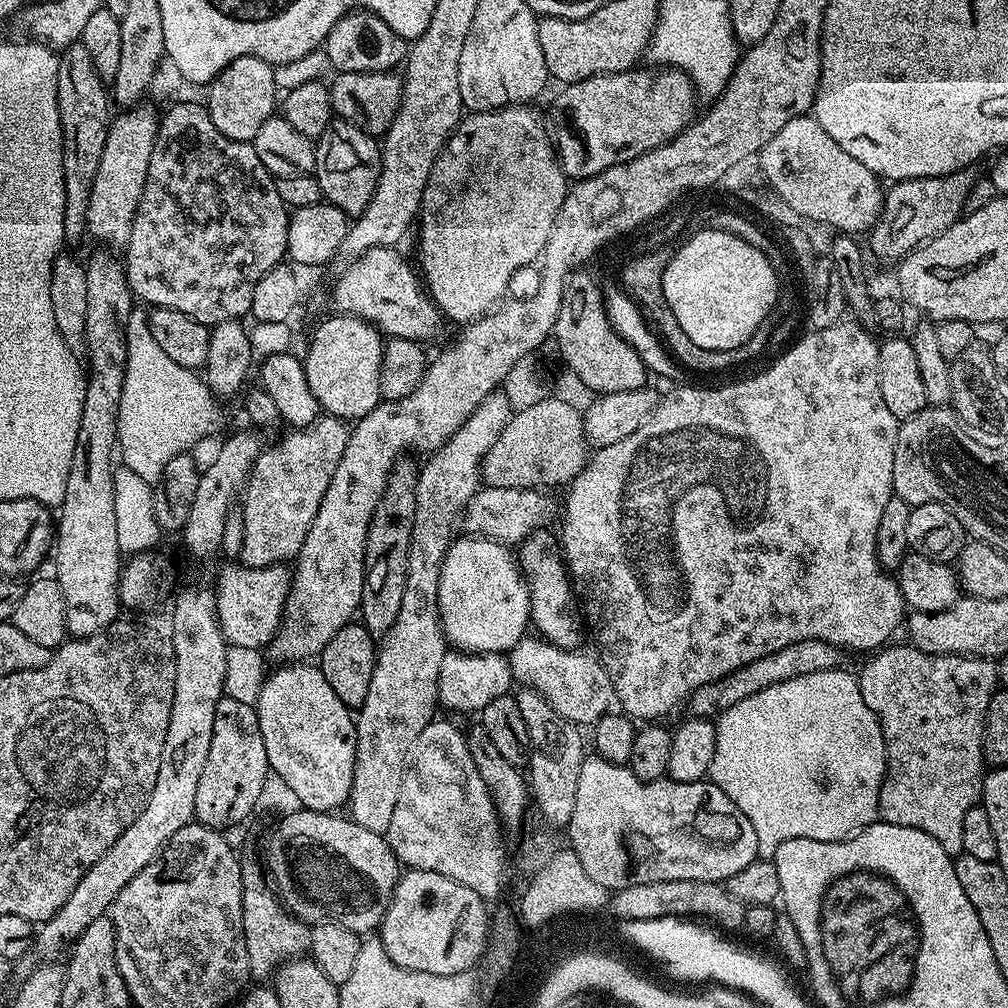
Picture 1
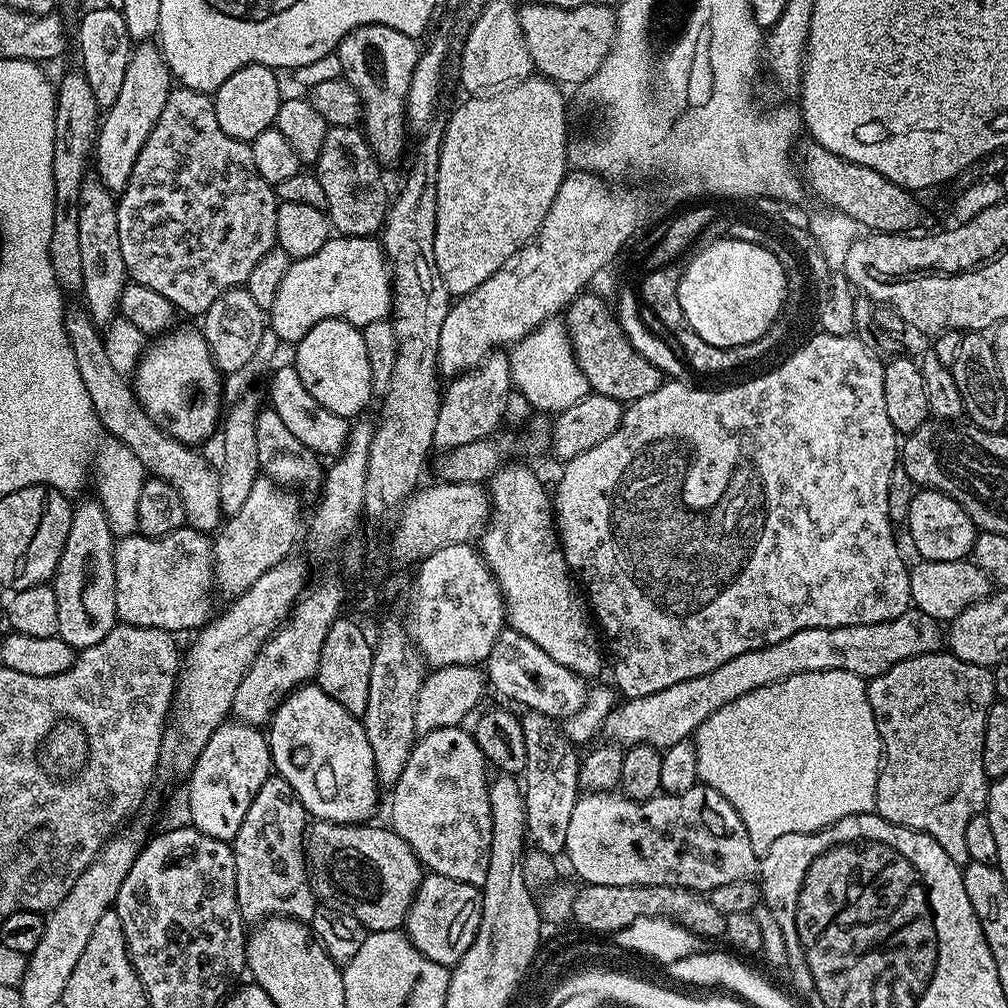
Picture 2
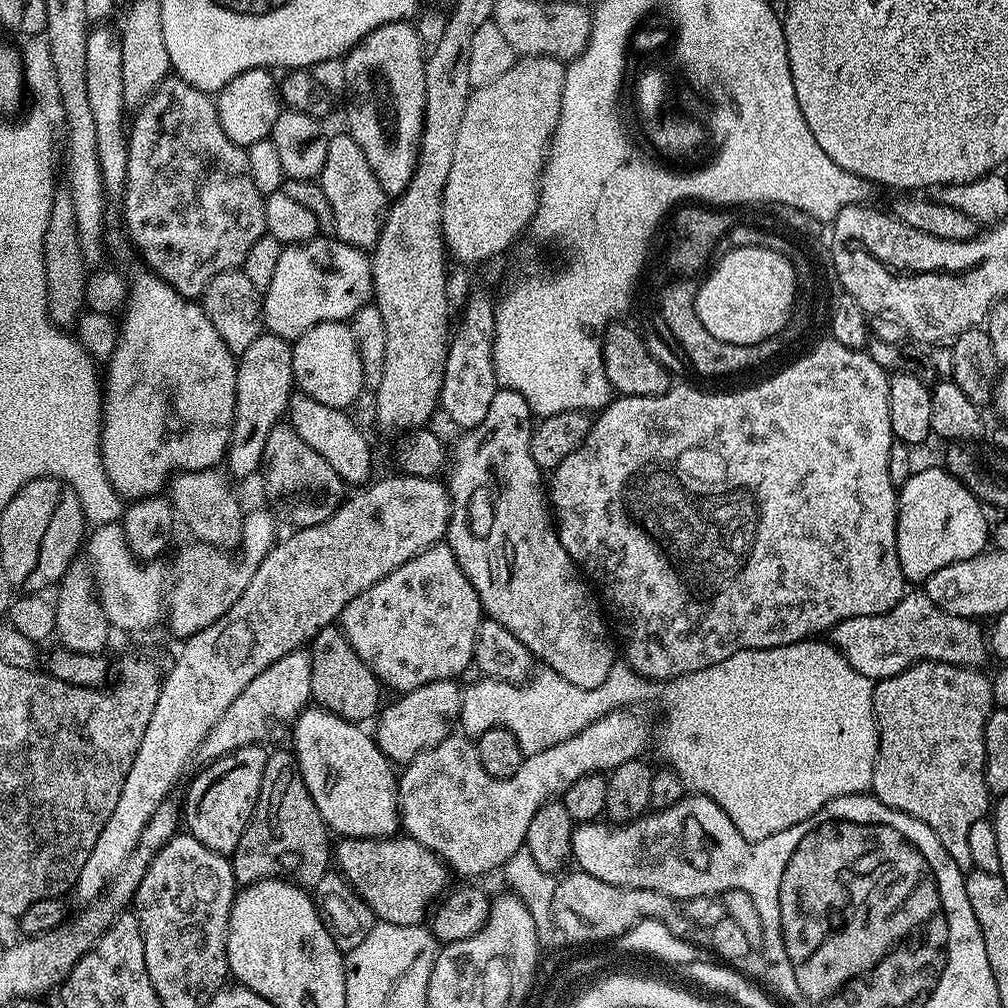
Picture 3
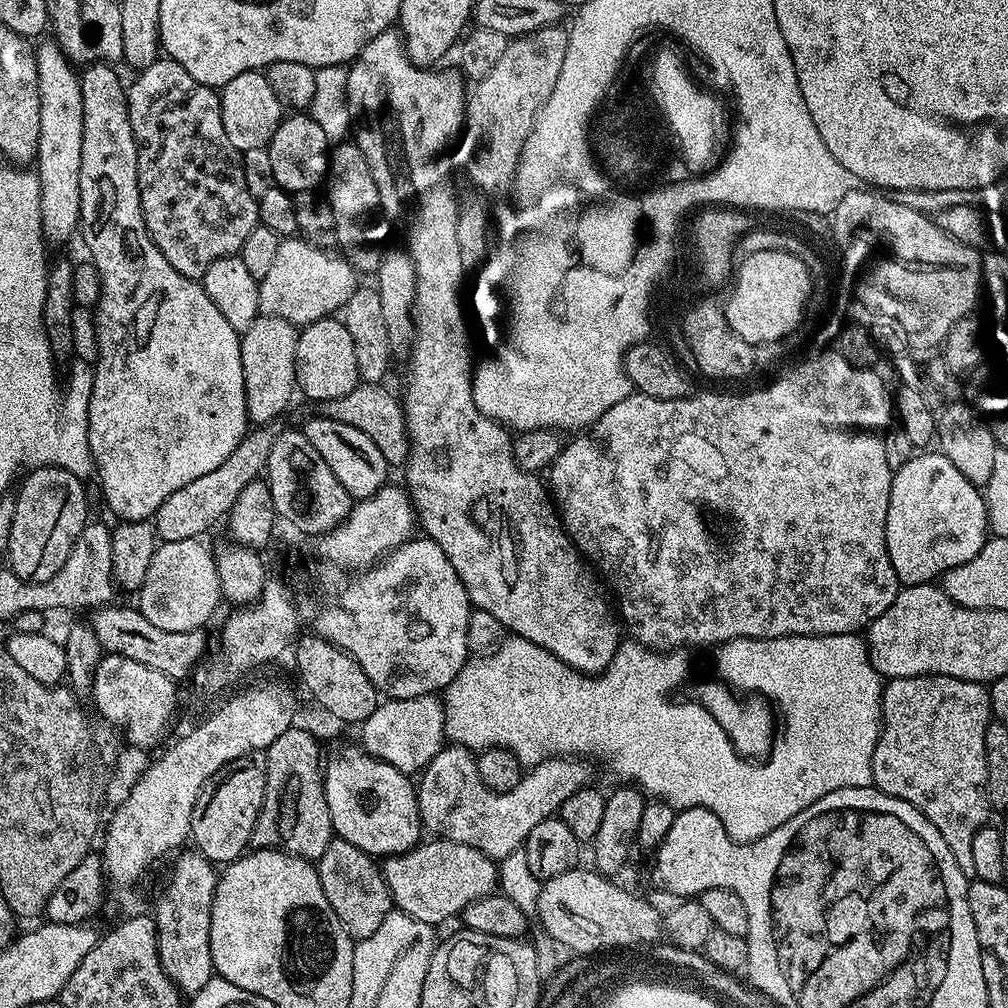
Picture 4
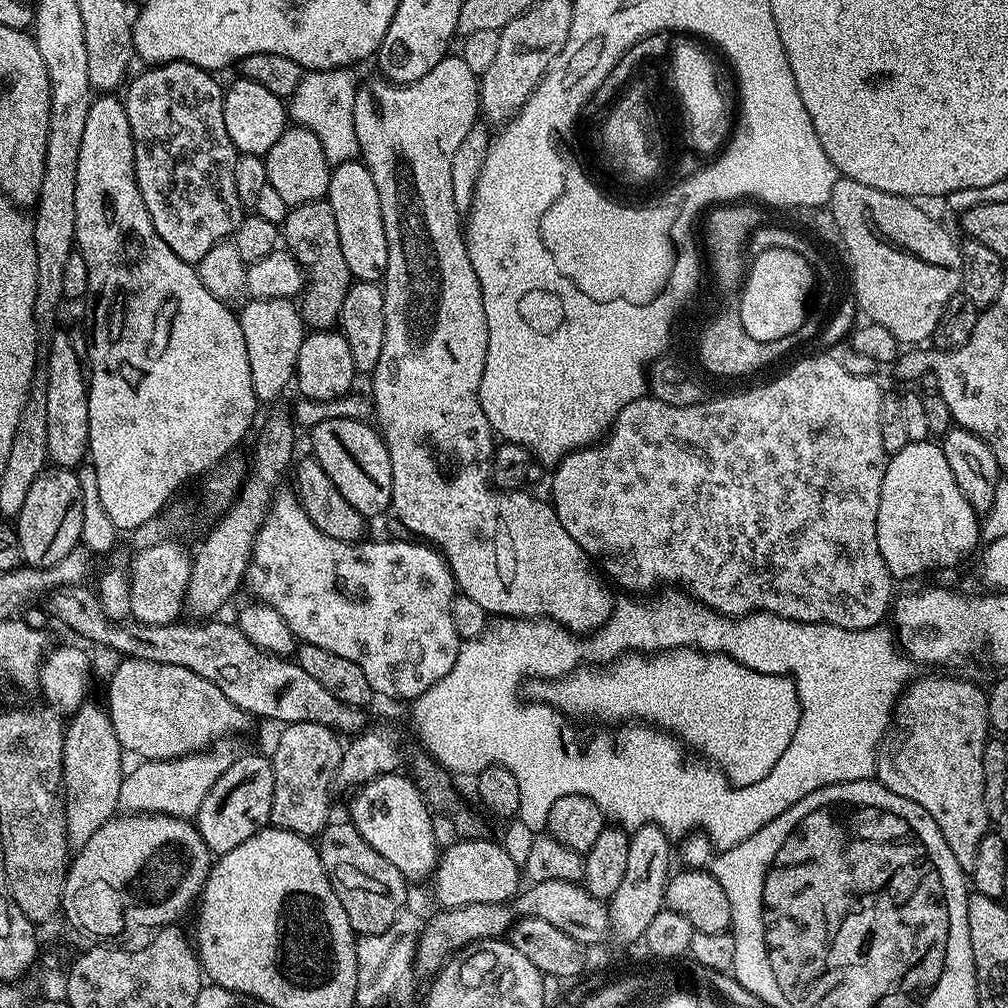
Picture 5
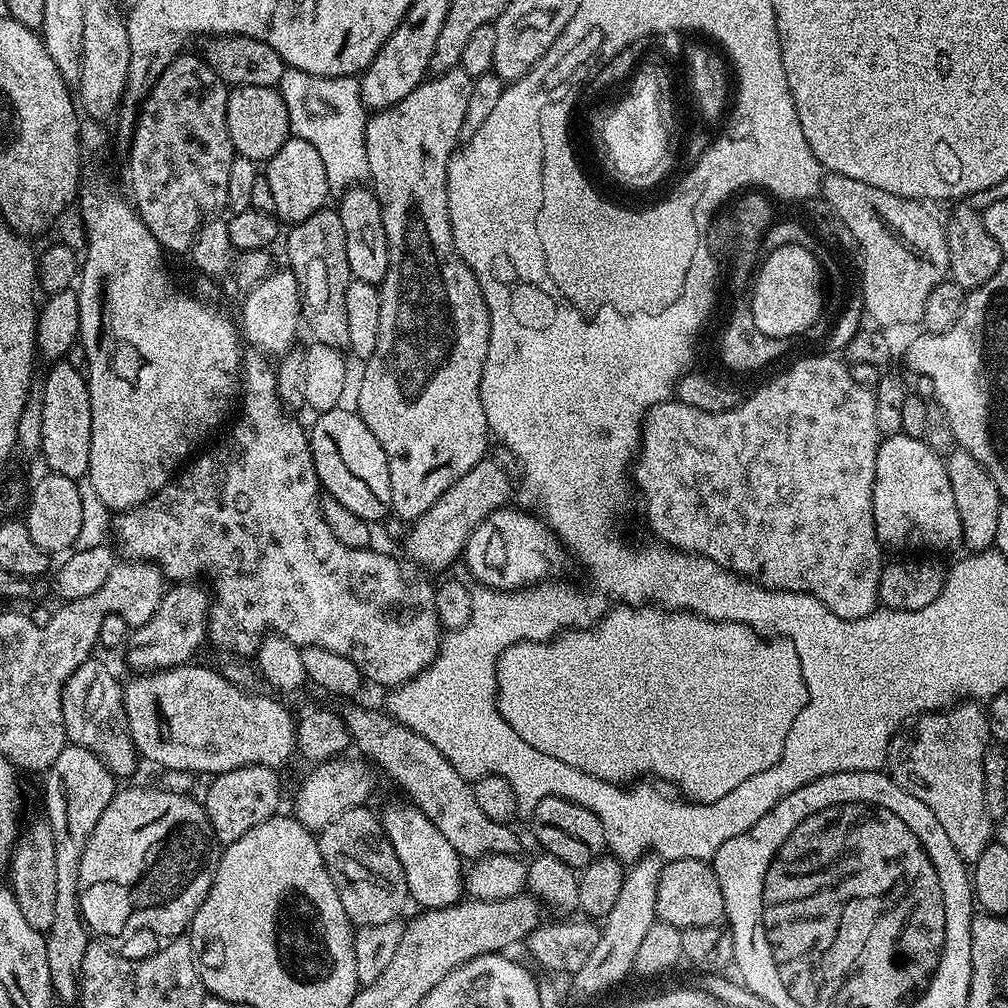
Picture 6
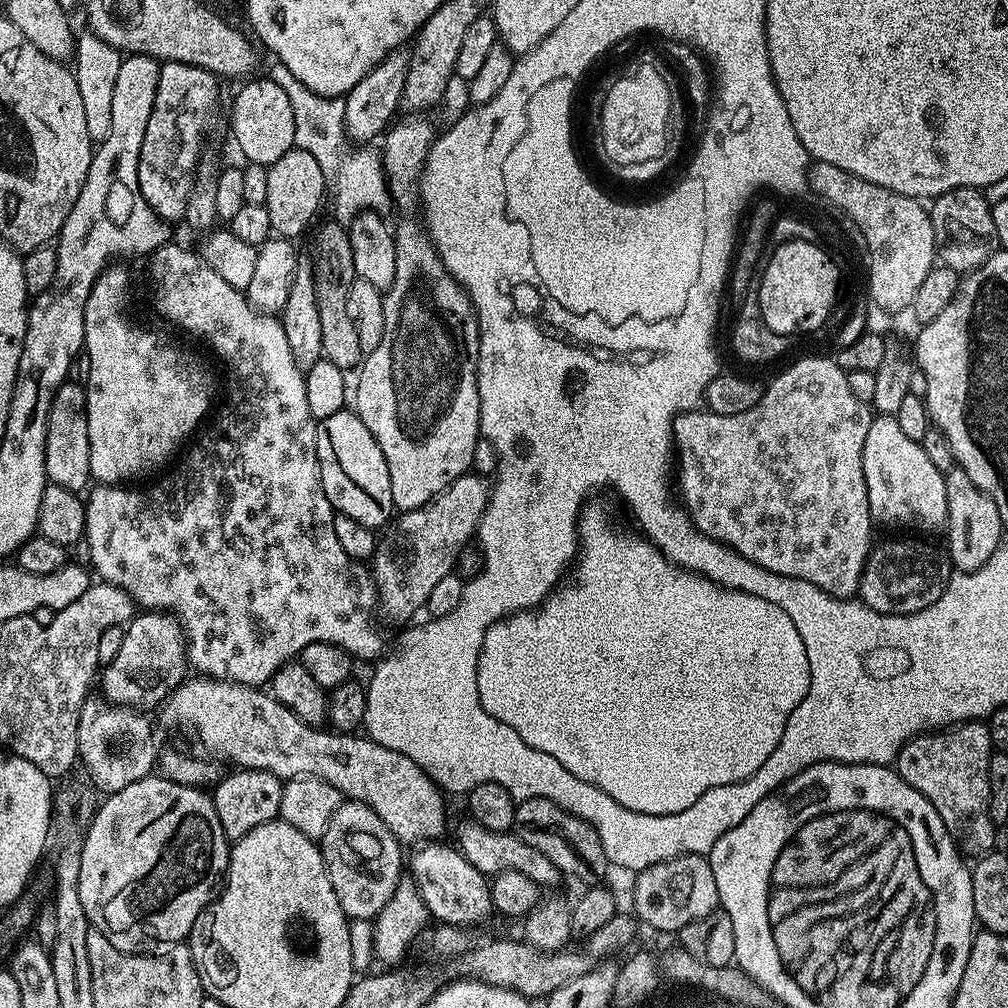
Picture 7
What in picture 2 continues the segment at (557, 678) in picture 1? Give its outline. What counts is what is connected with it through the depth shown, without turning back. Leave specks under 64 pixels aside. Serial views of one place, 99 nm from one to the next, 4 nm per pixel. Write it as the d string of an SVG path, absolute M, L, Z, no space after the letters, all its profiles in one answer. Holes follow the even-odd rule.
M505 627L498 634L490 650L486 661L486 680L491 691L493 688L498 695L521 704L521 709L541 712L553 718L575 717L590 699L590 691L584 685L587 684L585 677L566 670L566 666L558 666L558 662L554 662L554 658L550 658L542 646L530 642L530 638L510 627Z

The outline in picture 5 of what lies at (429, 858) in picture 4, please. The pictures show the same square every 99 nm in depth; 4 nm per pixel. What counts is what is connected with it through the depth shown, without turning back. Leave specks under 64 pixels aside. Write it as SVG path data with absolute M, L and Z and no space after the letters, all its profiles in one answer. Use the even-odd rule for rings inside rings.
M489 838L479 840L457 839L448 849L439 853L430 877L432 892L441 909L461 908L467 904L508 904L521 891L522 870L510 858L503 843Z

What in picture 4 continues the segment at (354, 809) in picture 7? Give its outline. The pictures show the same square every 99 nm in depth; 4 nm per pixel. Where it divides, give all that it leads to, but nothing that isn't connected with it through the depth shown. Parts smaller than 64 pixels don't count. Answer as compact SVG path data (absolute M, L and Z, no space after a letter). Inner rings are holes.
M333 838L330 846L326 846L326 854L322 854L318 862L318 871L322 890L326 890L326 898L330 906L334 906L334 914L338 914L353 941L370 938L370 934L382 926L382 918L393 911L392 895L384 881L381 865L368 853L358 850L358 846Z

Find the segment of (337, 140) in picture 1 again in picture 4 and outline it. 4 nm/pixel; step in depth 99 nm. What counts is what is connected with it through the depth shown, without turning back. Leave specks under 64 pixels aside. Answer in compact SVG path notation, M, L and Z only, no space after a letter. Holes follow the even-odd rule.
M340 142L331 149L327 188L326 199L332 208L336 227L334 244L339 255L343 256L357 273L376 273L386 251L384 243L388 240L390 225L385 220L384 213L380 211L378 186L374 186L374 174L370 174L366 154L362 154L362 150L355 142Z

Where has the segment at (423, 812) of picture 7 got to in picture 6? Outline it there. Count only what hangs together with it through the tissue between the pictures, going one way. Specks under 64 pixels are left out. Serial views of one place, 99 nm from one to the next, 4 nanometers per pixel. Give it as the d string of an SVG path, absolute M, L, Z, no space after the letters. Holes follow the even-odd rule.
M189 662L183 664L181 668L164 668L161 672L149 672L147 674L137 675L137 680L132 680L129 684L123 685L124 689L124 709L126 710L126 718L130 726L130 732L136 743L137 753L141 757L144 756L148 760L153 760L156 764L161 764L161 769L170 772L186 772L189 774L197 774L196 772L212 772L211 774L219 774L229 772L235 768L245 768L246 766L266 766L277 770L283 769L282 766L293 755L297 755L296 746L296 726L297 721L292 720L292 716L279 704L276 700L271 700L268 696L255 696L252 692L247 692L247 687L241 686L228 680L224 676L223 671L212 668L203 668L197 662Z

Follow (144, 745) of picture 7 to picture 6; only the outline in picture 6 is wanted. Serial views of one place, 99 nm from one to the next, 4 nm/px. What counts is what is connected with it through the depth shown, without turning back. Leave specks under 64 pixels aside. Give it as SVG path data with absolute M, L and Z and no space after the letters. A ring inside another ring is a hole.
M90 658L74 670L62 690L62 720L66 726L68 744L78 744L93 752L99 760L112 772L113 776L123 778L136 768L138 753L136 743L130 732L126 710L124 709L124 689L121 681L116 681L116 676L97 658Z

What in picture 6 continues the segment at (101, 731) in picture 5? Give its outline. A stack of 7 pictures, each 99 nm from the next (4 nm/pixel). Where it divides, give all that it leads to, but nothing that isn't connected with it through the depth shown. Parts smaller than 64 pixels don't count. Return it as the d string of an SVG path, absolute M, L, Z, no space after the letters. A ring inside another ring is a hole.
M68 744L58 754L54 766L50 766L44 780L44 812L50 830L54 834L54 859L57 876L54 898L54 923L46 934L46 962L50 966L50 982L55 999L75 1005L80 999L80 975L82 958L90 943L90 933L80 913L78 894L78 870L82 870L82 854L86 854L86 842L98 826L106 806L118 791L117 777L90 750L78 744Z

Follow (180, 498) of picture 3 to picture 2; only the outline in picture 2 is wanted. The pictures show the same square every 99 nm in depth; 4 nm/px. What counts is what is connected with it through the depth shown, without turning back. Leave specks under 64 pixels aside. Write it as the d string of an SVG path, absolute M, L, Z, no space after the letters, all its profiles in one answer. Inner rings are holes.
M69 307L64 313L66 334L70 338L70 346L74 350L74 362L78 366L78 374L82 374L82 382L86 385L86 394L90 394L90 402L94 406L94 414L101 426L110 436L117 436L123 444L130 446L142 462L145 473L149 477L166 482L178 490L182 498L182 506L186 510L186 524L202 533L212 534L221 527L224 511L218 496L217 465L212 464L195 447L178 442L170 434L158 428L136 401L131 383L110 363L106 355L106 346L101 329L88 314L87 307Z

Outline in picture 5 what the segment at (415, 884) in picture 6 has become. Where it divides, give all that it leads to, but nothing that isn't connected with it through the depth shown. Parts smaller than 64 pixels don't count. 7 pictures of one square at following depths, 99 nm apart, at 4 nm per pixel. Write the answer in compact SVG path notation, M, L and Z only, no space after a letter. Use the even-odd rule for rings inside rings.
M389 774L376 776L370 782L359 785L355 789L356 797L348 804L350 822L386 858L403 874L404 879L415 882L431 877L438 859L436 848L436 828L432 825L434 819L428 802L415 780L407 775Z

